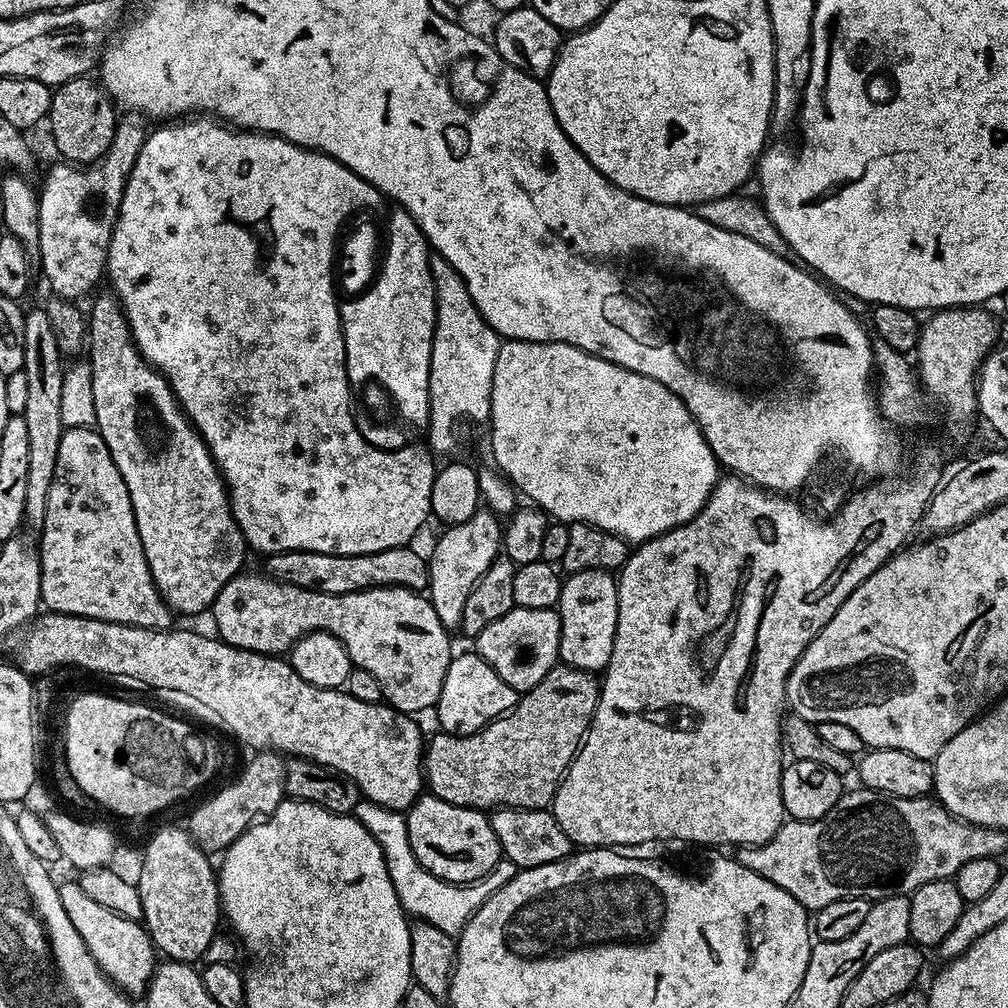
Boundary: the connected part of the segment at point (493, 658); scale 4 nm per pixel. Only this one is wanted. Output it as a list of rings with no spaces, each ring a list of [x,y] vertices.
[[[511,608],[498,622],[490,622],[482,634],[474,637],[475,651],[502,678],[513,686],[531,686],[542,682],[560,660],[560,613],[551,608]]]

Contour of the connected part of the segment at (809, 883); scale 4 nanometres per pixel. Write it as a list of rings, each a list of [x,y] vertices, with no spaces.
[[[856,786],[853,792],[852,789],[845,791],[840,801],[826,810],[822,818],[785,819],[774,838],[764,844],[737,847],[734,852],[734,859],[746,866],[746,870],[762,874],[766,882],[774,882],[774,886],[786,890],[786,894],[793,896],[809,910],[830,906],[830,902],[838,902],[842,898],[862,898],[875,902],[887,896],[911,894],[926,882],[955,877],[956,871],[966,862],[987,856],[998,858],[998,840],[994,836],[994,828],[961,820],[942,807],[935,798],[898,798],[863,786]]]

